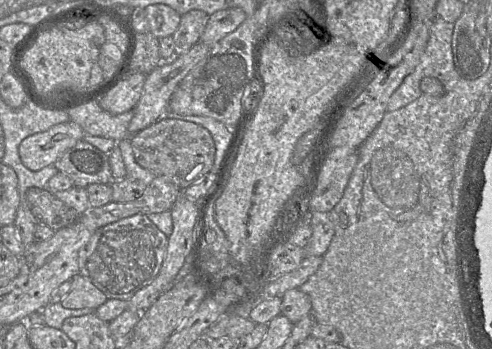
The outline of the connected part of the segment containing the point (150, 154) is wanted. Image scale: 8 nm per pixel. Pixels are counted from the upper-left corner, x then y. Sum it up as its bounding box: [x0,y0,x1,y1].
[130,119,215,192]

